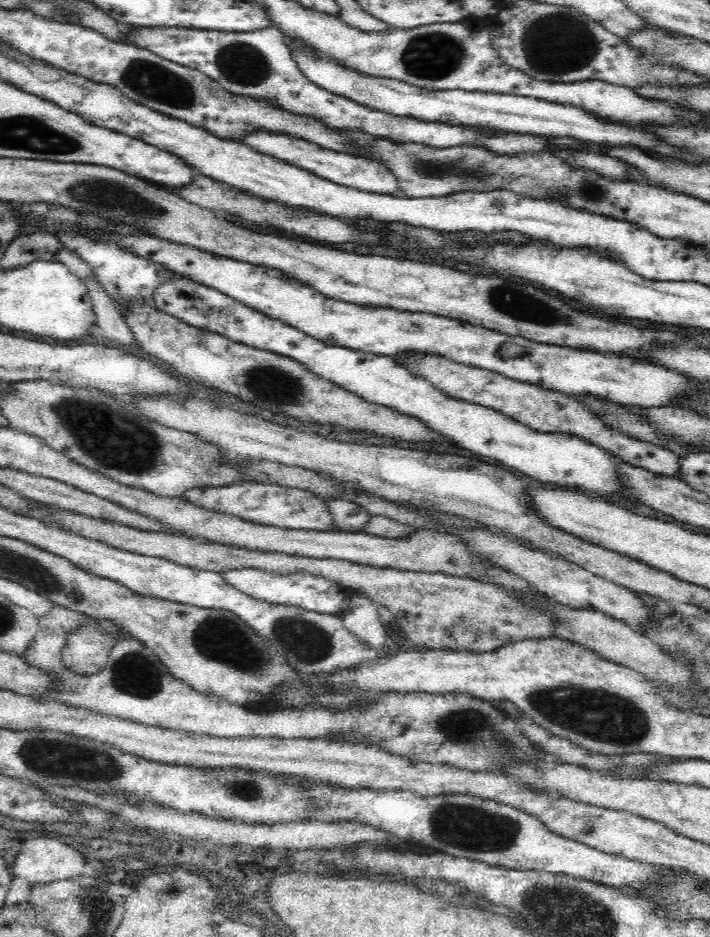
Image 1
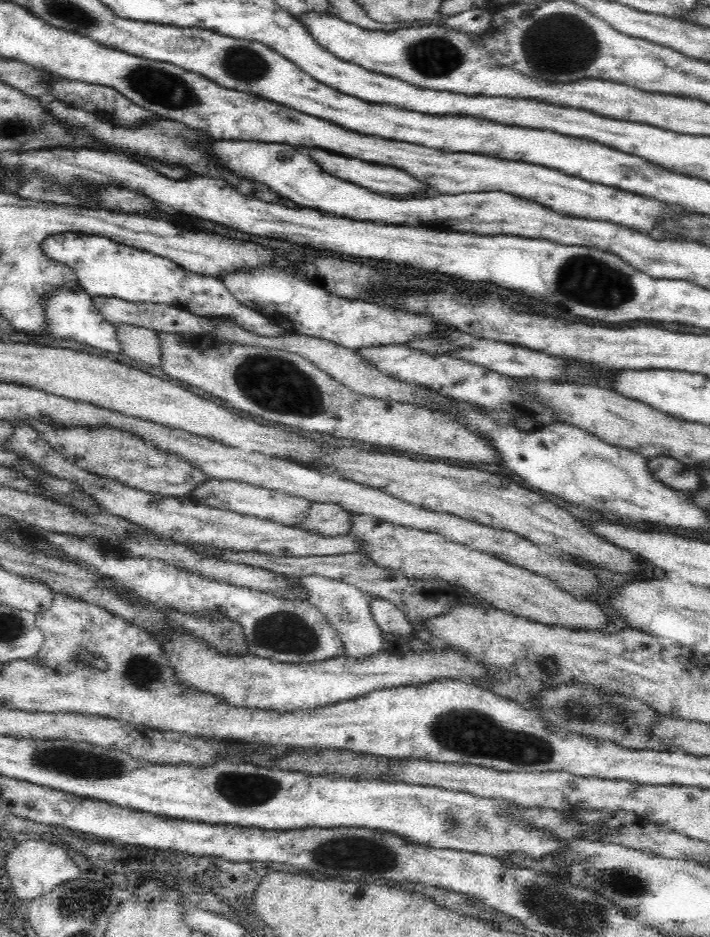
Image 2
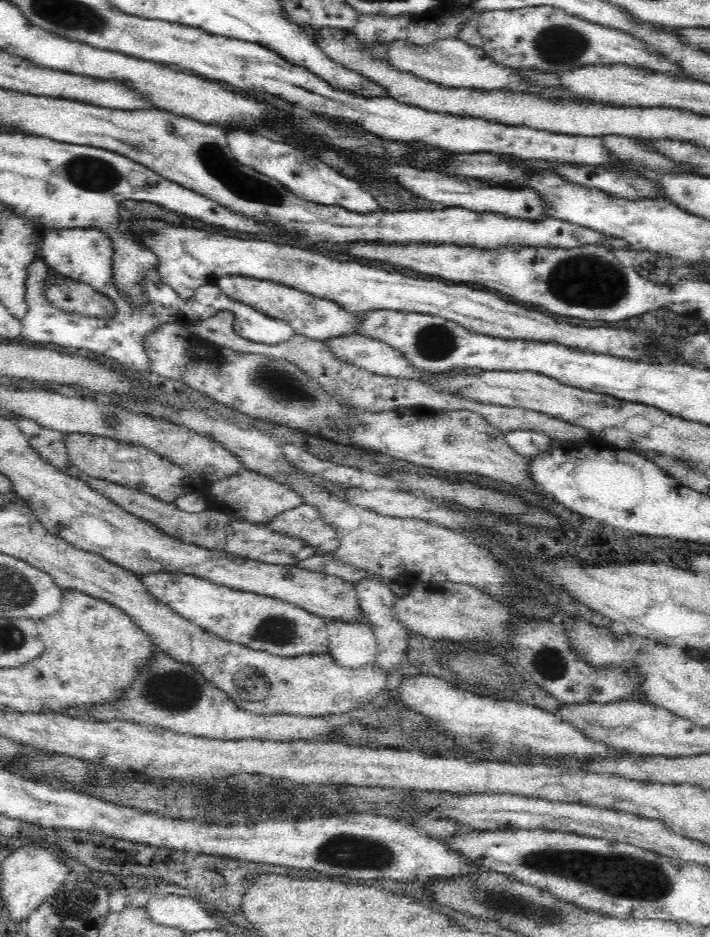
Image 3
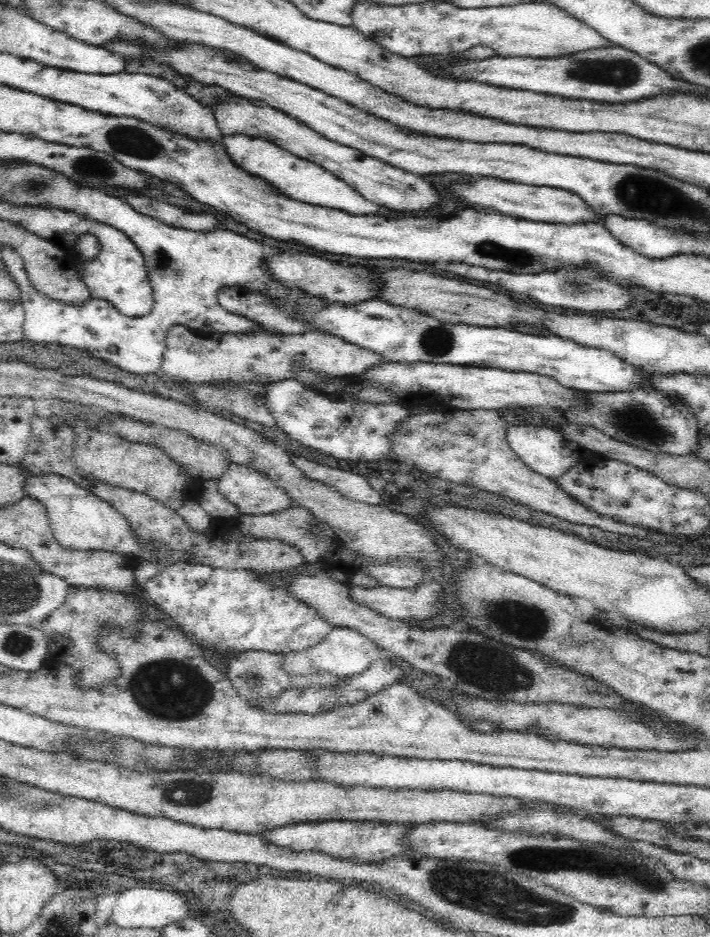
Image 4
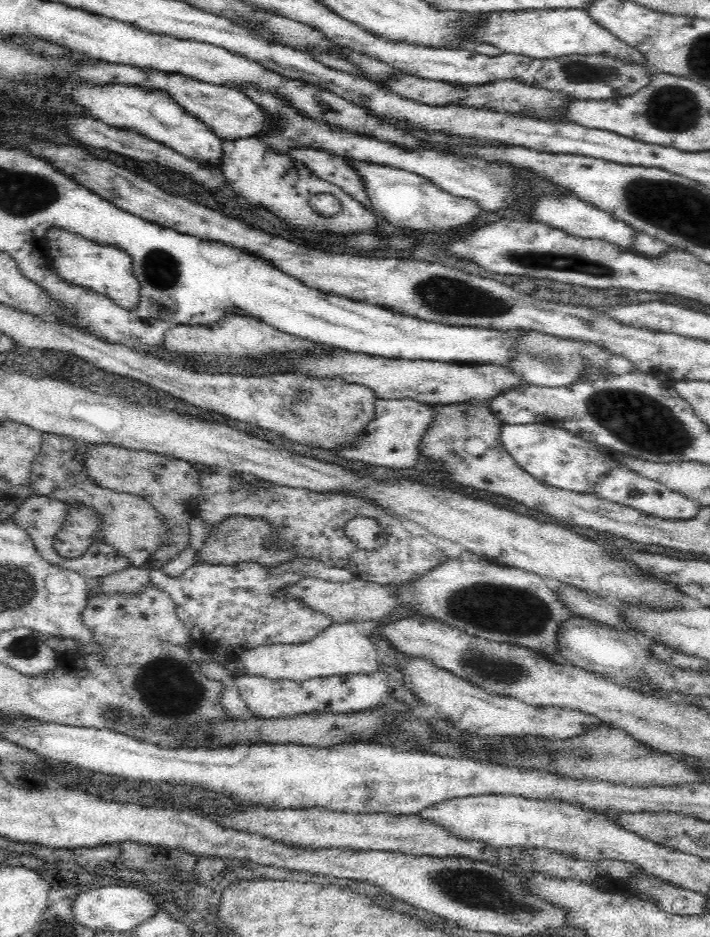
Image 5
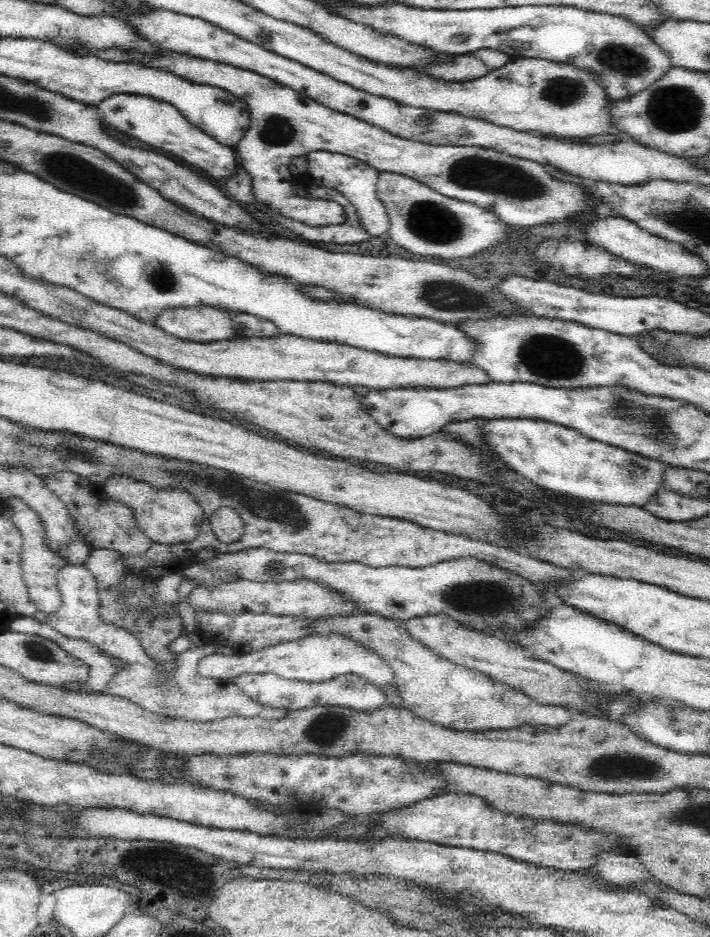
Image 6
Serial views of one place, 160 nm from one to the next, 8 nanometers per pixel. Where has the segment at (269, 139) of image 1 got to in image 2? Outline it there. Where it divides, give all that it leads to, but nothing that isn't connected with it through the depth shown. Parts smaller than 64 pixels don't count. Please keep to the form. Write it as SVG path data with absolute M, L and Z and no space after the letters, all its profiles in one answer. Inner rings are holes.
M305 148L303 151L326 172L378 194L418 194L428 188L424 182L400 168L372 164L317 148Z

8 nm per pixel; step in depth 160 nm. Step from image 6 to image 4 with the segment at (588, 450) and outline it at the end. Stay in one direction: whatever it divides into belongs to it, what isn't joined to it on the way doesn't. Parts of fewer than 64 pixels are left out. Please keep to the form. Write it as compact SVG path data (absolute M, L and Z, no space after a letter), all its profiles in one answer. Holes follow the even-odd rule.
M542 424L509 425L507 444L528 468L554 482L576 467L580 460L586 459L588 455L588 450L566 439L563 432L556 430L555 427Z

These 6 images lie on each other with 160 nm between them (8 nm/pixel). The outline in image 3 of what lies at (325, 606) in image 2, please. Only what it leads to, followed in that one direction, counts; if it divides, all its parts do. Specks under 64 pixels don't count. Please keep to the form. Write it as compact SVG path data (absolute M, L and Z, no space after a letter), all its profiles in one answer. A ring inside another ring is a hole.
M327 623L328 651L338 667L359 669L372 663L378 645L372 627L364 623Z

